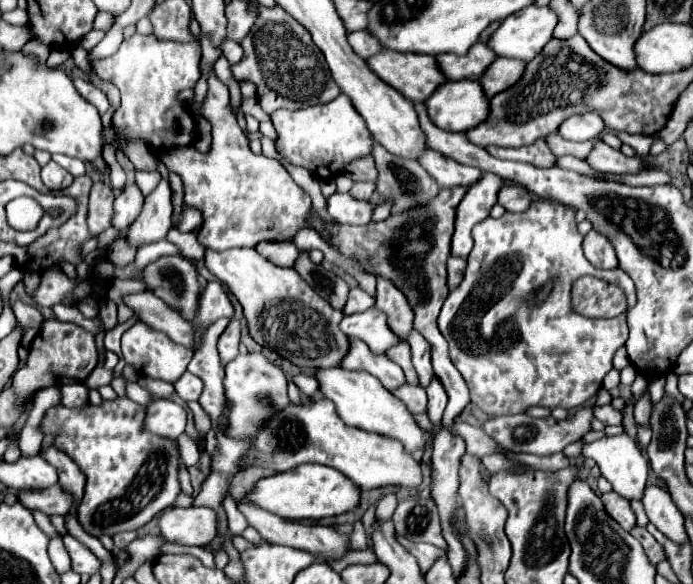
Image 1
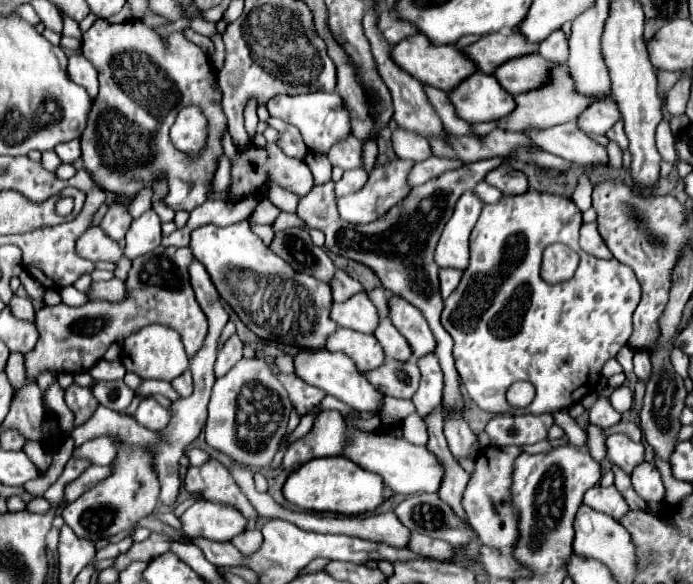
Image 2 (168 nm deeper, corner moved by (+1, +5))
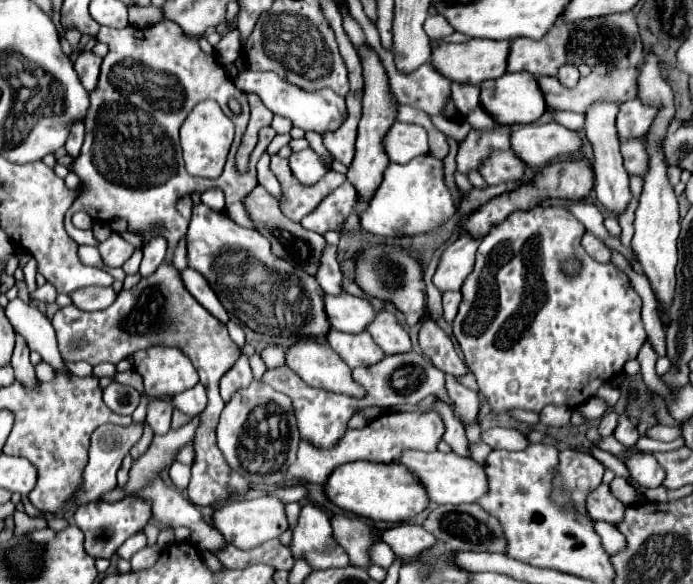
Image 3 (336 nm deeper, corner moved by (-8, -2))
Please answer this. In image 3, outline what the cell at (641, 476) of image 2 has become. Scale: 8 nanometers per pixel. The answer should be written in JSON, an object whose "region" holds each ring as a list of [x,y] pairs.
{"region":[[[635,453],[625,461],[631,477],[639,481],[643,487],[659,487],[665,479],[665,471],[659,467],[657,459],[651,453]]]}

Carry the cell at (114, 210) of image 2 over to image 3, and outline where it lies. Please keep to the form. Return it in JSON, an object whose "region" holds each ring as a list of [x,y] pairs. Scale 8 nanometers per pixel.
{"region":[[[111,233],[111,237],[99,245],[99,253],[107,267],[121,267],[131,257],[133,251],[135,247],[123,241],[117,233]]]}

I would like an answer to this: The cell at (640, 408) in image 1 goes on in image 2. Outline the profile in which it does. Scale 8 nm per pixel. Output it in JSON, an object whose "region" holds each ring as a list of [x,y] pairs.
{"region":[[[636,350],[634,352],[634,374],[644,384],[650,378],[650,352],[648,350]]]}

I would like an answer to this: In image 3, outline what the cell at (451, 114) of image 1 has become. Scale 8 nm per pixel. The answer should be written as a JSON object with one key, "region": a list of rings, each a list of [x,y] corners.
{"region":[[[527,71],[505,73],[503,77],[495,81],[483,81],[481,83],[481,105],[497,123],[505,123],[505,125],[533,123],[547,111],[547,103],[543,99],[543,91],[537,83],[537,77],[533,77]]]}

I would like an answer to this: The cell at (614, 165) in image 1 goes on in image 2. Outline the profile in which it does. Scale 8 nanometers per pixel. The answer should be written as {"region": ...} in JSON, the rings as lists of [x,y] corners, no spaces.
{"region":[[[566,122],[556,128],[546,128],[542,132],[526,132],[536,146],[544,152],[556,154],[564,160],[572,160],[580,166],[608,164],[608,152],[602,144],[582,134],[576,122]]]}

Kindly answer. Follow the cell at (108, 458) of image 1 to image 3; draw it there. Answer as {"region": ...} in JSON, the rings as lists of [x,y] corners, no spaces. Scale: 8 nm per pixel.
{"region":[[[127,497],[127,499],[117,501],[117,503],[103,503],[103,501],[87,503],[87,505],[81,505],[79,511],[73,517],[75,525],[85,535],[85,551],[91,557],[103,557],[103,559],[111,559],[111,555],[131,535],[145,529],[149,519],[151,519],[151,505],[147,501],[143,501],[143,499],[139,499],[139,497]]]}

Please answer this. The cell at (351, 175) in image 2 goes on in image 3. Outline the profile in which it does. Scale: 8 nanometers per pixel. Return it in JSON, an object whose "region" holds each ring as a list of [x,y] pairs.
{"region":[[[345,181],[341,187],[331,191],[331,195],[327,195],[327,199],[323,199],[323,203],[319,203],[319,207],[301,221],[301,225],[319,235],[329,229],[337,231],[339,227],[343,227],[347,215],[353,213],[355,201],[357,191],[349,181]]]}

